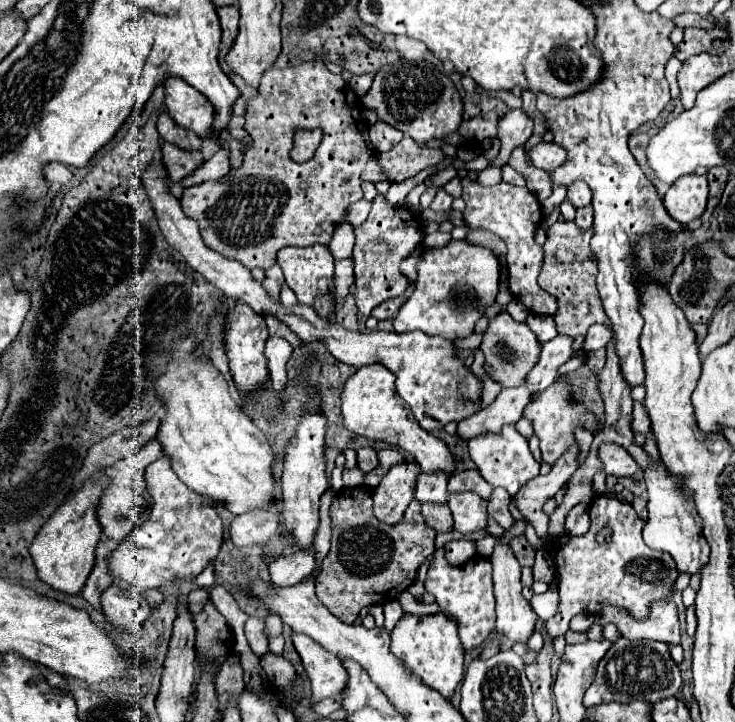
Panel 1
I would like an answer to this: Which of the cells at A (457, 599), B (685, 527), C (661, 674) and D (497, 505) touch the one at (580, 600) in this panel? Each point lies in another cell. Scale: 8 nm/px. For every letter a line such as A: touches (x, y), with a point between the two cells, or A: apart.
A: apart
B: touches (645, 541)
C: apart
D: apart

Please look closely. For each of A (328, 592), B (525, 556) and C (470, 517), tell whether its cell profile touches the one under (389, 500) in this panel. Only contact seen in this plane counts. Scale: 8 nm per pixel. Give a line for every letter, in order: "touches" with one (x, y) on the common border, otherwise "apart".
A: touches (382, 520)
B: apart
C: apart

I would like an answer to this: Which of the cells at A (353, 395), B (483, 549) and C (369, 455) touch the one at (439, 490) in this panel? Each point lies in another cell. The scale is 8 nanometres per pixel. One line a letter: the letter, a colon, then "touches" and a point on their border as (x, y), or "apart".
A: touches (435, 473)
B: apart
C: apart

